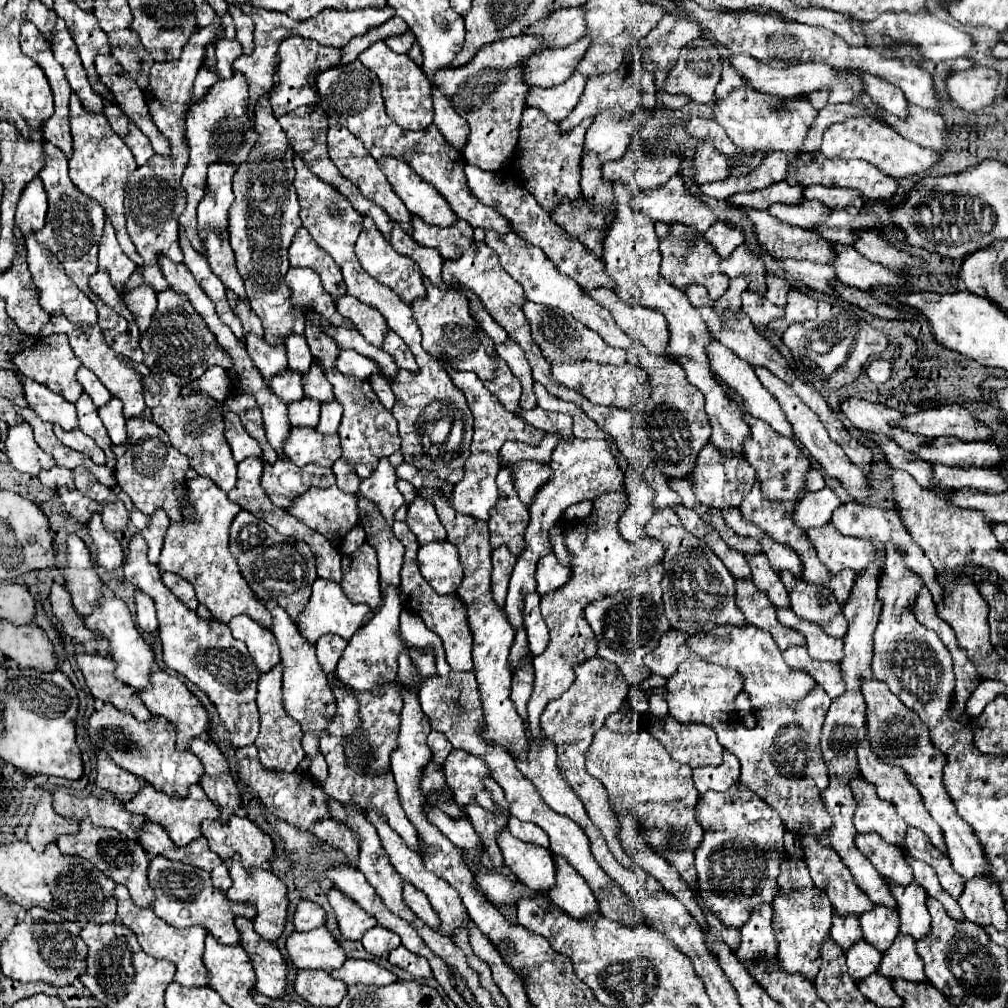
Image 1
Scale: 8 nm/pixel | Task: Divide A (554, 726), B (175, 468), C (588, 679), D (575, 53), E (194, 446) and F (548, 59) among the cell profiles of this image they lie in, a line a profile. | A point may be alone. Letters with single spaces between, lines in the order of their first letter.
A C
B
D F
E

